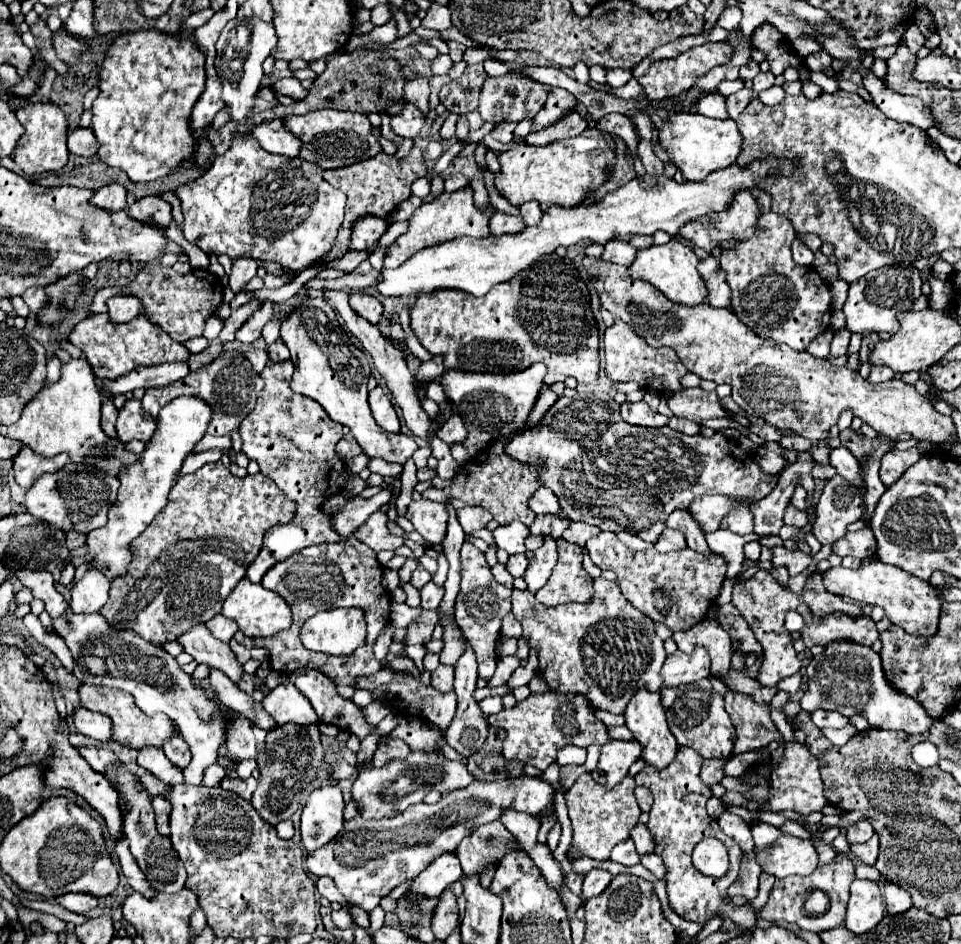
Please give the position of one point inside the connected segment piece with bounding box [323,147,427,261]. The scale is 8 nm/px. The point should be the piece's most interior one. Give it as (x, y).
(375, 186)

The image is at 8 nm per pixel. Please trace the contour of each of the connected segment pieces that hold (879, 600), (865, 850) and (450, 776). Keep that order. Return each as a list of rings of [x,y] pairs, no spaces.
[[[871,559],[869,563],[863,563],[859,569],[831,567],[829,571],[821,573],[821,577],[829,593],[851,597],[855,601],[881,607],[891,619],[891,623],[903,627],[911,635],[927,637],[937,631],[937,621],[939,621],[939,611],[941,611],[941,599],[937,597],[937,591],[927,581],[915,579],[915,575],[895,565],[887,565],[877,559]]]
[[[873,835],[867,843],[851,845],[851,851],[855,853],[855,857],[857,857],[861,863],[865,863],[865,865],[875,865],[877,851],[879,851],[879,837]]]
[[[413,751],[413,755],[407,757],[407,763],[389,763],[381,769],[371,767],[361,771],[353,783],[351,799],[357,803],[357,813],[363,819],[383,819],[405,811],[413,803],[421,803],[429,791],[447,793],[463,789],[473,781],[475,777],[463,763],[449,761],[443,755],[423,755],[421,751]]]

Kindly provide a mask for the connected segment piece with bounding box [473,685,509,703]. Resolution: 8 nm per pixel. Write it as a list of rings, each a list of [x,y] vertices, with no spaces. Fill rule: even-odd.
[[[501,685],[501,687],[485,687],[485,689],[475,689],[473,697],[475,697],[475,701],[479,703],[479,701],[483,701],[483,699],[485,699],[485,697],[489,697],[489,695],[505,695],[505,693],[509,693],[509,687],[507,687],[507,685]]]

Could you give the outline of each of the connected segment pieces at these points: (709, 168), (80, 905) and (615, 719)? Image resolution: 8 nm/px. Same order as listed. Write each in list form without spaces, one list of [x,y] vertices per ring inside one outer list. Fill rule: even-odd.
[[[673,113],[667,123],[663,123],[659,117],[653,117],[653,125],[659,129],[663,149],[683,171],[685,179],[703,181],[713,171],[735,163],[743,149],[743,135],[733,119],[711,119],[699,113]]]
[[[67,893],[57,897],[55,901],[73,913],[89,913],[93,907],[97,907],[97,897],[83,893]]]
[[[596,710],[595,715],[597,719],[607,726],[622,726],[625,725],[626,722],[624,715],[614,715],[603,710]]]

